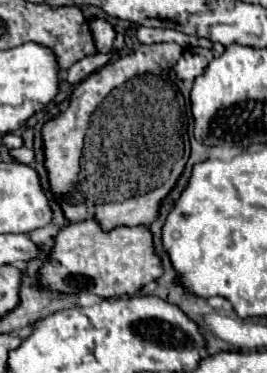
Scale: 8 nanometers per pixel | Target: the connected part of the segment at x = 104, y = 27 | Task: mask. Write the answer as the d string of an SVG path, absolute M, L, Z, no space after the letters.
M94 19L90 23L90 31L94 35L94 41L96 41L96 47L98 47L98 53L108 53L112 49L112 41L116 37L112 25L104 19Z

